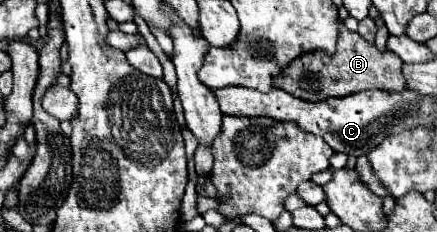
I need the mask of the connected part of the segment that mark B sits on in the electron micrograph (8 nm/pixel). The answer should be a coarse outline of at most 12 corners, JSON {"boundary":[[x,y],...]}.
{"boundary":[[344,26],[334,56],[304,54],[276,88],[326,100],[406,88],[402,60]]}

